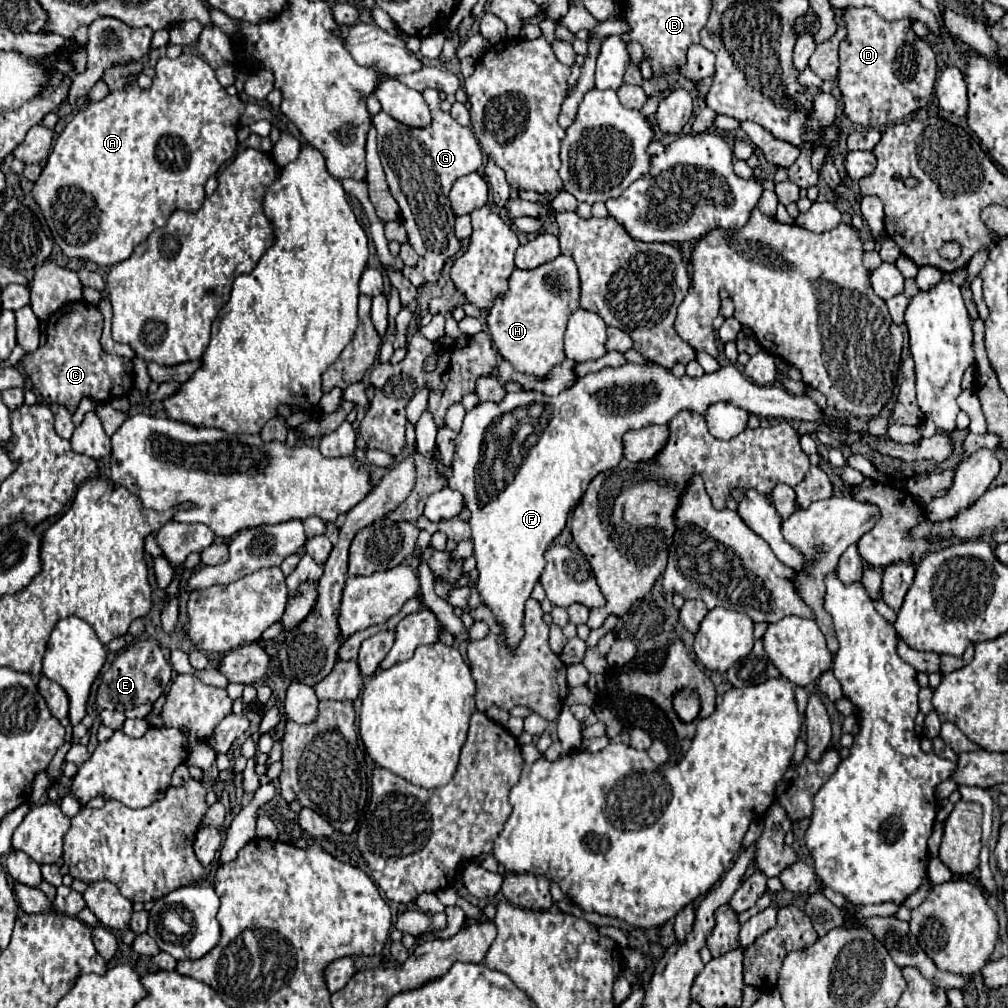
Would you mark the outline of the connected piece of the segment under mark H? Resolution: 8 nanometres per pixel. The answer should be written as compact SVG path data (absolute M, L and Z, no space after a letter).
M559 255L557 259L539 265L531 271L519 271L515 269L509 279L509 291L503 299L495 301L493 309L487 315L487 327L493 337L495 347L499 349L501 357L507 359L515 371L527 373L527 375L547 375L555 365L559 365L565 359L563 353L563 335L567 329L567 319L573 311L579 309L579 275L575 261L567 255Z

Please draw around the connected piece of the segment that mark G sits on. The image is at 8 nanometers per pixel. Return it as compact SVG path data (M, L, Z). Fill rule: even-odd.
M425 89L423 97L433 115L431 127L427 129L403 127L389 115L373 115L377 129L377 151L387 185L393 199L399 203L401 223L407 229L409 243L419 255L417 267L403 267L403 275L415 287L437 281L445 261L459 251L459 239L453 231L455 215L447 195L455 179L477 171L483 163L483 151L477 137L473 135L473 129L459 125L449 113L439 109L439 91Z

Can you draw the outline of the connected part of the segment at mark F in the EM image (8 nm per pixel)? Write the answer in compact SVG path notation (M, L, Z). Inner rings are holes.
M625 363L617 369L605 367L597 373L589 373L571 389L561 391L557 397L547 397L535 391L519 391L507 393L501 403L485 401L467 411L463 429L455 439L455 459L451 465L453 475L449 477L449 487L463 493L465 507L471 511L471 543L479 571L477 591L483 605L491 609L497 625L501 625L499 637L511 653L515 647L519 647L525 635L523 611L545 567L545 549L563 531L569 511L577 507L591 479L601 471L613 469L621 461L623 433L651 423L669 423L681 409L691 409L705 415L707 407L715 401L733 403L763 419L783 417L785 421L811 421L815 425L823 423L827 427L841 429L849 427L849 417L821 411L821 407L817 407L817 403L807 395L787 393L781 385L755 385L733 365L725 365L717 373L705 373L697 379L687 375L677 379L671 375L671 371L655 363ZM531 403L543 403L547 409L551 407L547 427L533 449L529 449L523 465L517 471L517 479L513 479L493 501L479 503L475 471L481 459L485 429L497 415Z

